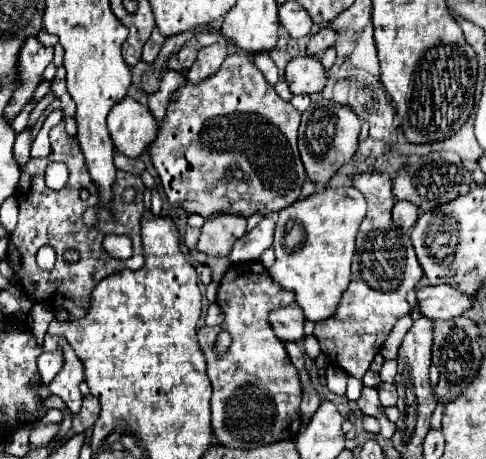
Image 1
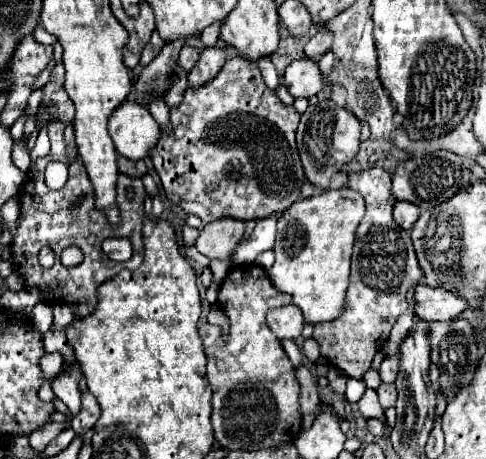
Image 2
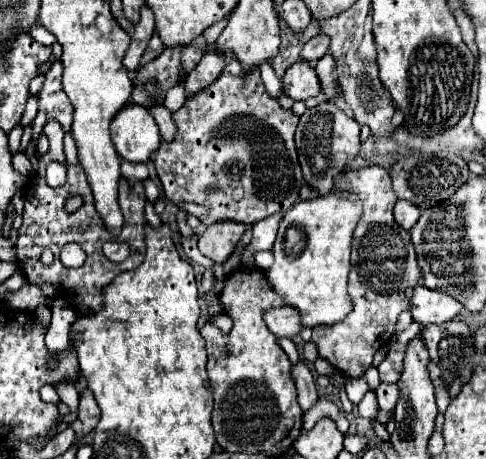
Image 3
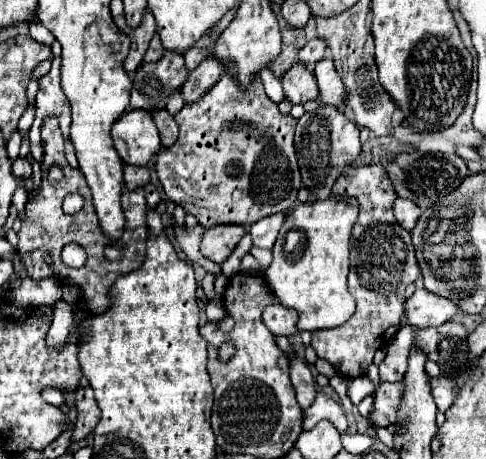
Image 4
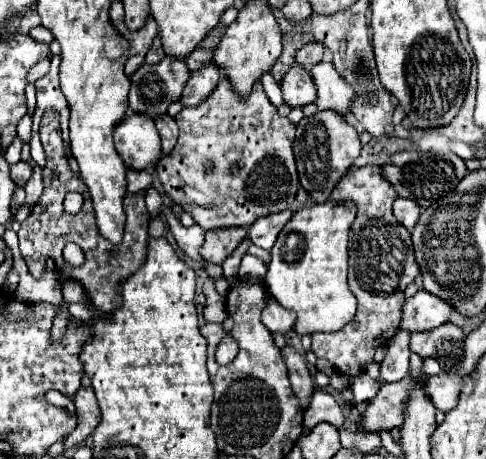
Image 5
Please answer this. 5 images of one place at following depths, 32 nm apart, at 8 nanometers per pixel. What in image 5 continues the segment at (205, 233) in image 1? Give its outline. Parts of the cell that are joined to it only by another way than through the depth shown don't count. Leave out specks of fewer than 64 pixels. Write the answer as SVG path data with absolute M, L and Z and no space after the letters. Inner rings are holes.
M216 228L206 232L200 254L206 262L222 264L246 236L246 228Z

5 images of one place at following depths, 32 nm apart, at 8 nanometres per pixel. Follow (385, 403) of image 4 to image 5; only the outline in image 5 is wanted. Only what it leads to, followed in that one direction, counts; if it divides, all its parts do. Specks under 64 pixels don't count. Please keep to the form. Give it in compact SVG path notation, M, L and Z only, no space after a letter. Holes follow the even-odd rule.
M408 376L394 384L384 382L378 394L370 400L366 414L362 416L364 430L380 432L380 430L398 428L402 424L402 408L404 408L404 400L408 398L410 386L412 380L408 380Z

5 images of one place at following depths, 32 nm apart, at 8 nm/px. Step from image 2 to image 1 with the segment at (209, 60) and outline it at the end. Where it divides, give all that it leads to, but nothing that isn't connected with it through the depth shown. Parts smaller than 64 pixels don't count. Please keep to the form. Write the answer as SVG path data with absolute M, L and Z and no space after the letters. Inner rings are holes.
M218 40L216 44L212 46L206 46L206 48L200 48L198 50L198 56L196 56L196 62L192 64L192 68L186 72L186 78L188 82L200 82L208 76L212 76L220 64L224 62L224 58L228 56L228 48L222 40Z

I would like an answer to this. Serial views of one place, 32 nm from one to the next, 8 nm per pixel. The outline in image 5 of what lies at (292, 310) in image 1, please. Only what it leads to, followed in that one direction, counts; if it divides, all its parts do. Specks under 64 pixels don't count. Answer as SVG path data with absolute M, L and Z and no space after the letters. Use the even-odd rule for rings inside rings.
M274 298L268 300L266 308L262 310L262 322L270 332L278 334L288 334L292 332L292 324L296 322L296 312L280 306Z

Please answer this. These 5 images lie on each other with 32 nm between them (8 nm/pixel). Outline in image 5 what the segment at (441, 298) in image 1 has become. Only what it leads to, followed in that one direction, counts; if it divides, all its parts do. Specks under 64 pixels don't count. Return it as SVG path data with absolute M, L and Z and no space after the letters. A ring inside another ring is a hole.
M418 290L402 306L400 330L410 330L410 332L432 330L432 328L448 322L448 318L454 312L456 312L456 308L452 308L452 304L448 304L446 300L440 300L438 296L432 296L430 292Z

